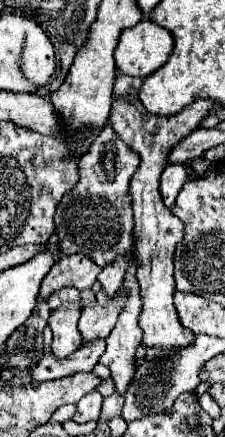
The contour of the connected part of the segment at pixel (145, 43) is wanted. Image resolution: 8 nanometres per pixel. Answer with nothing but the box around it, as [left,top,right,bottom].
[115,19,173,77]

